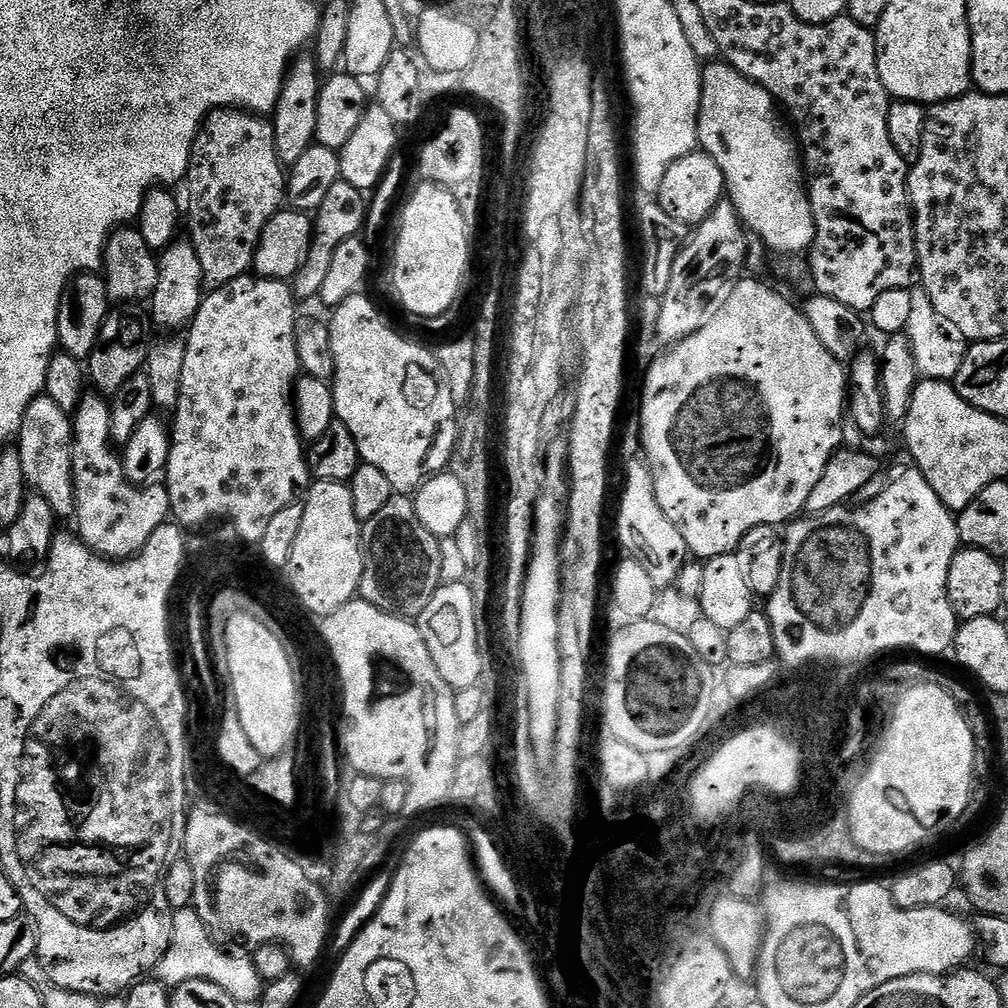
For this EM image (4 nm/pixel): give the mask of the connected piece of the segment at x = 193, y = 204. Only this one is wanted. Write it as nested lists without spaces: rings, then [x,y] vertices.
[[[242,108],[209,112],[192,147],[187,184],[187,235],[202,266],[205,289],[215,290],[252,268],[262,230],[286,204],[286,172],[274,146],[271,119]]]

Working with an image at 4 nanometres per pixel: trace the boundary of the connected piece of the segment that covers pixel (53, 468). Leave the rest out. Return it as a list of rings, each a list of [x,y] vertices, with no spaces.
[[[46,395],[36,396],[23,415],[22,426],[16,439],[16,447],[22,463],[23,476],[29,487],[48,502],[59,519],[71,519],[75,515],[76,500],[73,497],[73,434],[72,418]]]

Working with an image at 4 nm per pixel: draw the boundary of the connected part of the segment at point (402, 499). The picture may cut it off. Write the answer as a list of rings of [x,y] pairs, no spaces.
[[[394,494],[374,518],[363,521],[360,533],[360,544],[364,548],[364,565],[360,579],[359,599],[370,602],[370,606],[378,606],[378,610],[386,610],[395,616],[418,618],[422,610],[426,610],[426,602],[434,598],[440,588],[440,543],[441,541],[422,522],[418,522],[418,514],[412,496]]]

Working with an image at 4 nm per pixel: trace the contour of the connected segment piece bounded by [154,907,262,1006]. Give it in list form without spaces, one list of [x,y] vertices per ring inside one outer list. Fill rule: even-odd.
[[[195,907],[177,908],[172,914],[172,937],[170,938],[170,946],[166,950],[164,957],[156,963],[154,969],[155,979],[159,980],[165,986],[175,986],[182,982],[190,982],[191,980],[209,980],[210,982],[214,982],[214,986],[222,986],[222,990],[226,990],[226,994],[230,994],[230,998],[234,998],[237,1005],[255,1005],[262,995],[262,981],[258,970],[254,970],[252,961],[247,955],[227,956],[223,951],[227,952],[209,935]]]

